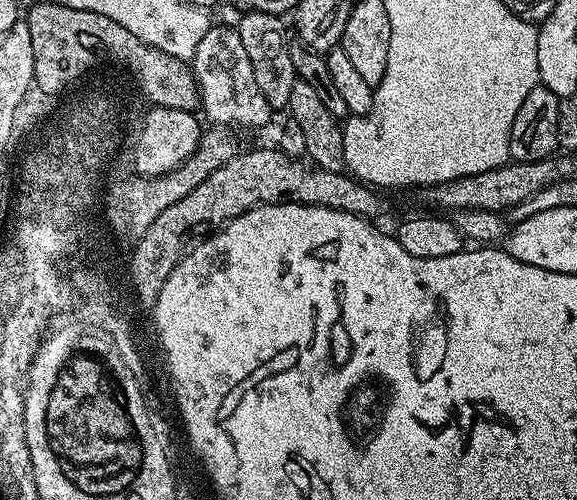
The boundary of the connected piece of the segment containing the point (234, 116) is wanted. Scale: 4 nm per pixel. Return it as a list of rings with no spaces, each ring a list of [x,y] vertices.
[[[211,25],[210,30],[204,34],[204,40],[200,40],[200,44],[196,46],[192,69],[194,78],[198,81],[201,113],[203,115],[206,113],[214,121],[211,123],[215,127],[235,128],[234,126],[239,126],[242,130],[258,130],[261,126],[269,124],[270,115],[272,115],[271,106],[256,82],[256,75],[248,58],[247,49],[244,48],[240,32],[233,25]]]

